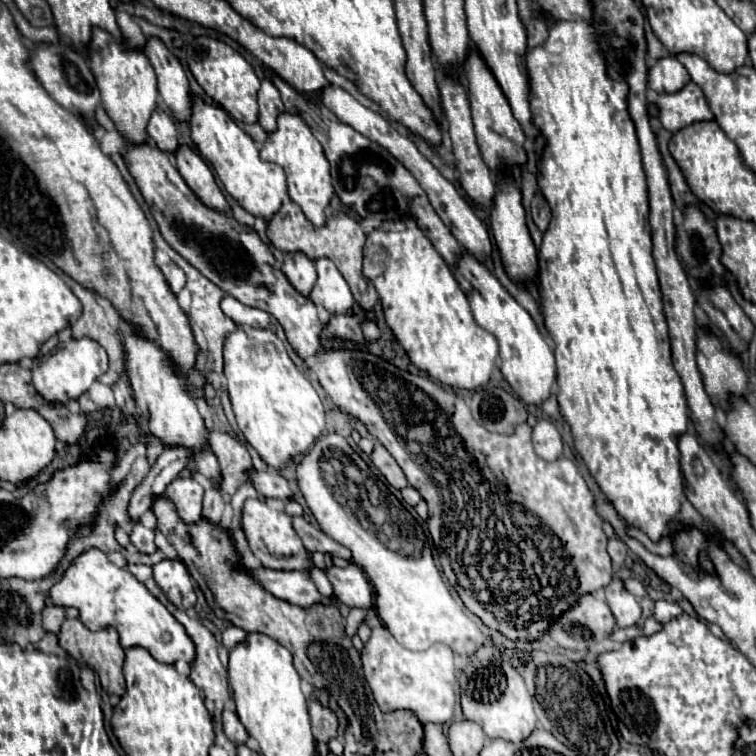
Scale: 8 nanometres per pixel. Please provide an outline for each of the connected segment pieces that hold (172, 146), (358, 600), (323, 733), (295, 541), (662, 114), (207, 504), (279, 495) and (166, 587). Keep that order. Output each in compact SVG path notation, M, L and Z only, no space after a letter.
M157 105L155 111L151 113L149 117L149 123L147 123L147 135L155 141L155 145L163 151L169 151L173 153L177 147L179 147L179 141L177 141L177 127L175 123L171 121L171 117Z
M351 563L351 569L339 569L339 567L327 567L327 577L333 583L335 597L347 605L347 607L359 607L359 609L373 609L375 605L375 591L365 575L365 571Z
M309 697L307 701L309 701L313 737L317 741L323 741L323 743L337 737L337 717L335 717L335 713L329 707L321 707L317 697Z
M247 499L243 507L243 531L253 555L263 563L267 569L277 571L309 571L311 557L303 547L299 535L293 529L291 517L285 511L277 511L259 499Z
M693 81L677 93L659 95L657 103L661 125L673 133L697 121L713 121L713 111L709 109L701 87Z
M207 487L205 489L205 497L203 497L201 517L207 519L209 523L219 523L221 513L223 513L223 507L225 507L225 501L223 501L219 489L217 487Z
M265 471L265 473L257 473L257 475L253 473L251 481L257 487L257 491L269 499L285 501L285 499L293 497L293 491L291 491L287 479L277 471Z
M163 559L161 563L153 565L153 577L165 597L181 611L195 605L195 587L191 583L189 571L181 561Z

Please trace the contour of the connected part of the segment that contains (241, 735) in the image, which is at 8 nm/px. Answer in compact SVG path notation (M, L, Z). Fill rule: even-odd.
M223 711L223 731L229 737L229 741L233 741L235 745L241 745L249 739L247 729L243 727L243 723L239 721L239 717L233 711Z

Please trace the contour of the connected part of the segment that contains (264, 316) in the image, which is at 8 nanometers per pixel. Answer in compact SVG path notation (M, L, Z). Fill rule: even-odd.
M225 297L223 303L221 303L221 309L227 317L231 317L237 325L243 325L243 327L257 327L257 329L267 329L271 325L271 315L267 311L261 311L261 309L253 309L253 307L247 307L243 303L239 303L237 299L233 297Z

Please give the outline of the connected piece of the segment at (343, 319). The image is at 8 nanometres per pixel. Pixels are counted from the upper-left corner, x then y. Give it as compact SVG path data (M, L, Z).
M355 307L353 315L333 315L331 321L327 323L327 329L325 329L323 335L361 343L361 341L365 341L363 333L361 333L361 327L359 327L363 319L365 319L365 315L359 307Z

